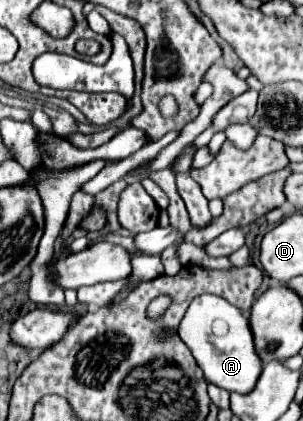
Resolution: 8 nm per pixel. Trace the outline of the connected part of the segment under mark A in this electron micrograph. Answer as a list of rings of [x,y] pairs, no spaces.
[[[215,294],[197,296],[179,324],[179,338],[191,350],[193,358],[205,374],[205,380],[209,380],[211,384],[239,394],[251,392],[257,384],[257,378],[263,370],[263,362],[255,352],[249,320],[239,308],[235,308],[227,300]]]

